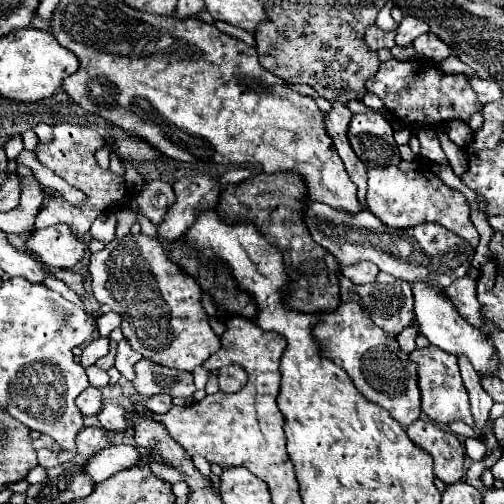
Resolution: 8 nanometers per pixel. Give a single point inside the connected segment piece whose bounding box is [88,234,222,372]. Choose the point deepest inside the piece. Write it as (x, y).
(162, 318)

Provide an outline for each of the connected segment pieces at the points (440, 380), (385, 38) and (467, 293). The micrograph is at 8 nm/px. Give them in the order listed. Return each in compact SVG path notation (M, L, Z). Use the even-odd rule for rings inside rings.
M436 346L416 348L410 354L410 360L414 360L418 364L418 386L422 392L424 414L436 422L442 422L442 424L464 422L468 426L474 426L468 390L464 388L464 380L458 370L458 360L454 356L448 356L448 352L440 352L440 348L436 348Z
M376 24L368 26L368 28L366 28L366 34L364 34L366 46L368 46L370 50L374 50L374 52L380 50L380 48L392 48L392 46L396 44L394 38L396 38L396 30L386 32L386 30L380 30Z
M470 276L454 280L454 284L450 284L444 290L444 294L446 294L446 298L452 300L452 304L456 306L456 310L462 318L466 318L476 328L482 326L480 302L476 298L476 280L472 280Z

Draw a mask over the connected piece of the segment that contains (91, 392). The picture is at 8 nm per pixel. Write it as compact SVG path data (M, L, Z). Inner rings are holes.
M88 388L76 398L76 406L84 416L96 416L102 408L102 392L98 388Z

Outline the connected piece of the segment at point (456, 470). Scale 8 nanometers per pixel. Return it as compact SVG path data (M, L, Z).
M416 420L406 426L406 434L434 458L434 474L442 482L452 484L464 476L464 446L452 432L442 430L432 420Z

